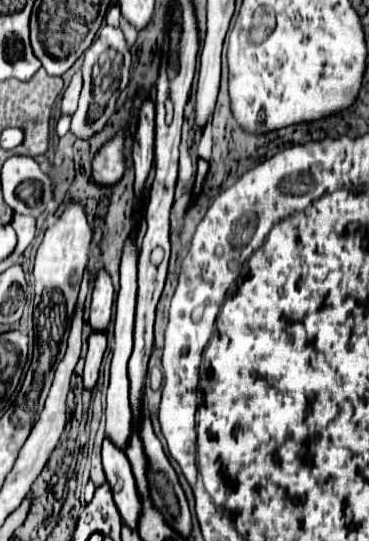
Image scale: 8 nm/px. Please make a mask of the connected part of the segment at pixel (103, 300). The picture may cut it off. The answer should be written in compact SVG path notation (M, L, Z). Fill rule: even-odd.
M105 268L97 272L93 294L91 294L91 318L89 324L93 330L105 330L111 320L111 306L113 306L113 284L111 276Z

